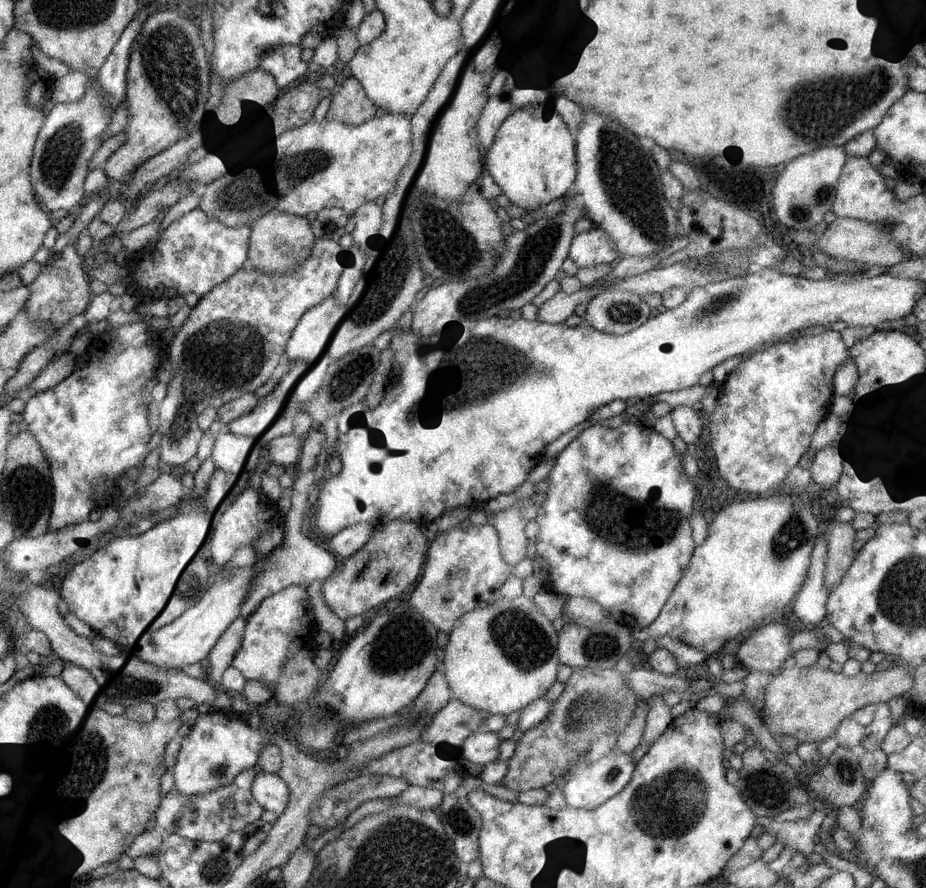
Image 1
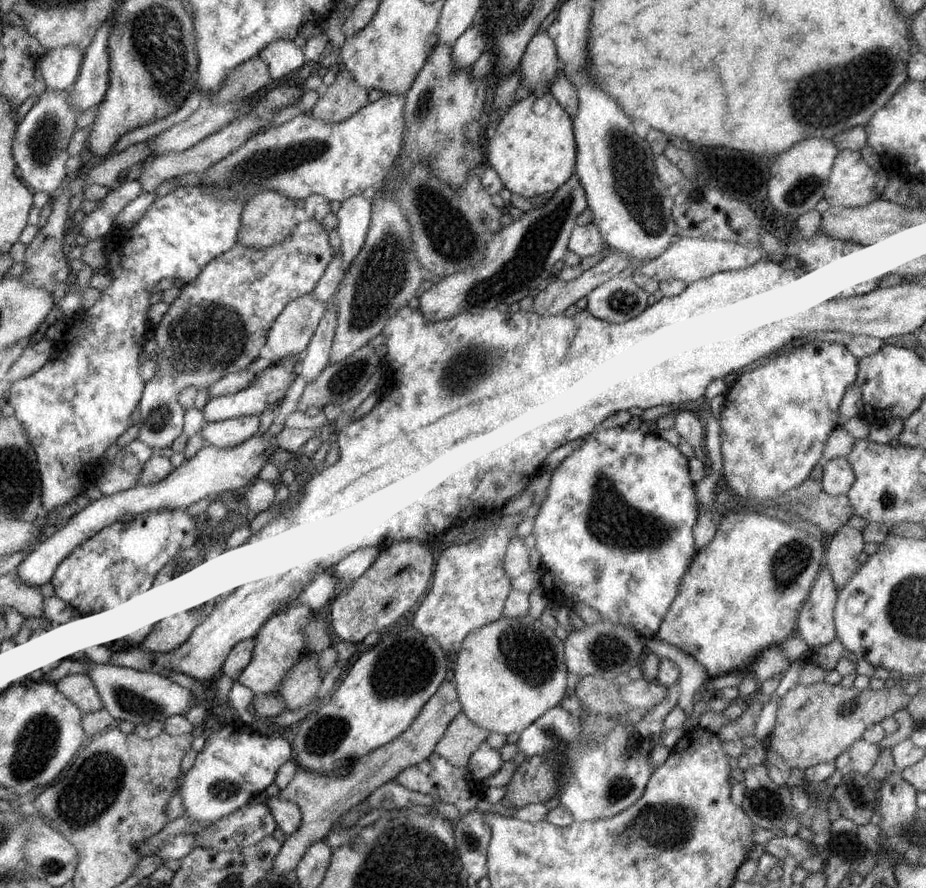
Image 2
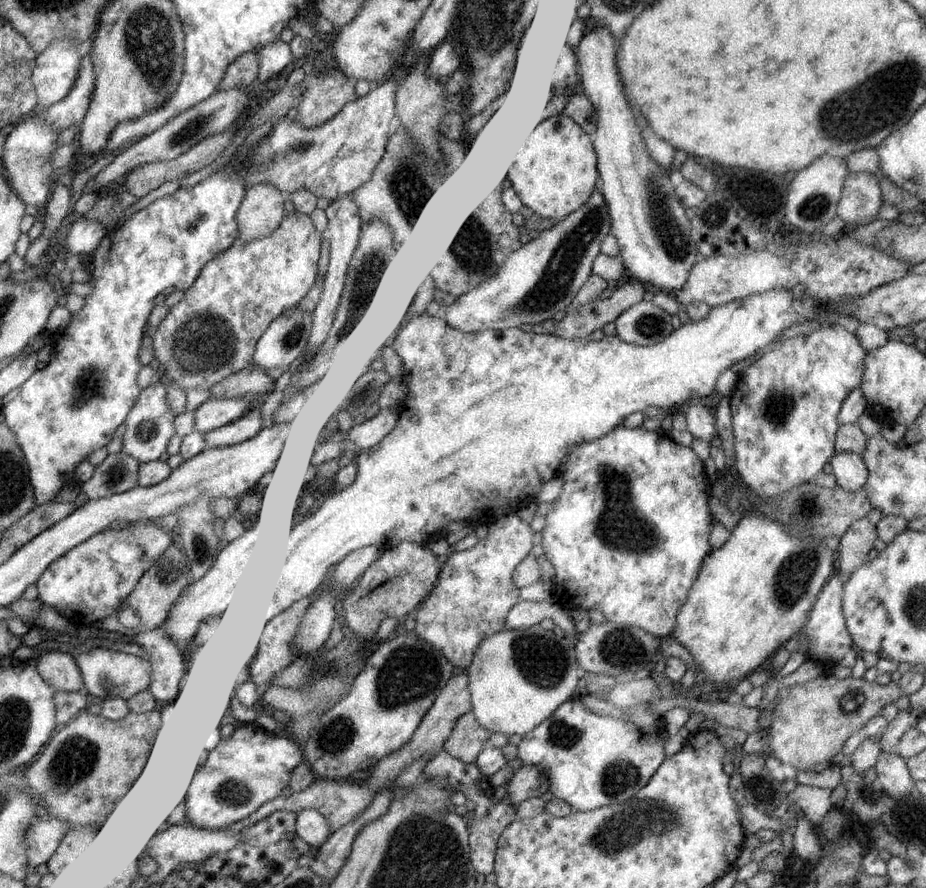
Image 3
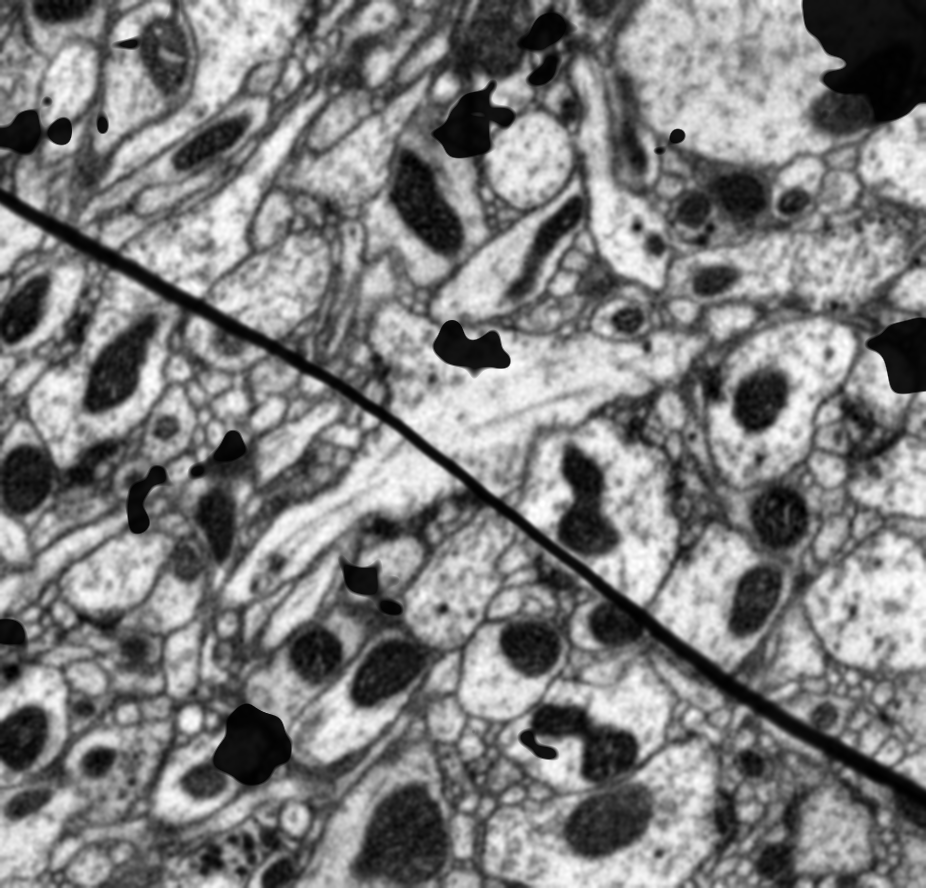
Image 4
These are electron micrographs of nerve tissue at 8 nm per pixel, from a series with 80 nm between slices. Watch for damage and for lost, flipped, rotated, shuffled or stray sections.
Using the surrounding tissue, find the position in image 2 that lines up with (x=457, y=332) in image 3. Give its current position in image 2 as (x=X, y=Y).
(x=435, y=314)

